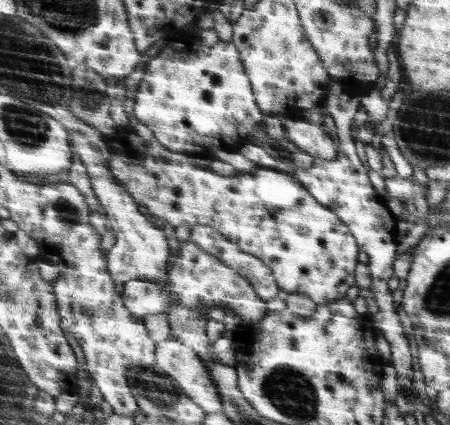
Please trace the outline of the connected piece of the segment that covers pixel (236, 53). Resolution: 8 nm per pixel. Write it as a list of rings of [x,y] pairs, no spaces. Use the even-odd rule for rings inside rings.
[[[174,36],[165,42],[161,52],[147,63],[135,92],[135,118],[174,153],[190,153],[193,157],[198,153],[212,159],[220,149],[240,149],[238,143],[248,142],[250,129],[266,116],[257,104],[240,51],[232,41],[219,40],[208,49],[200,45],[192,51],[170,53],[166,49],[174,45]]]

